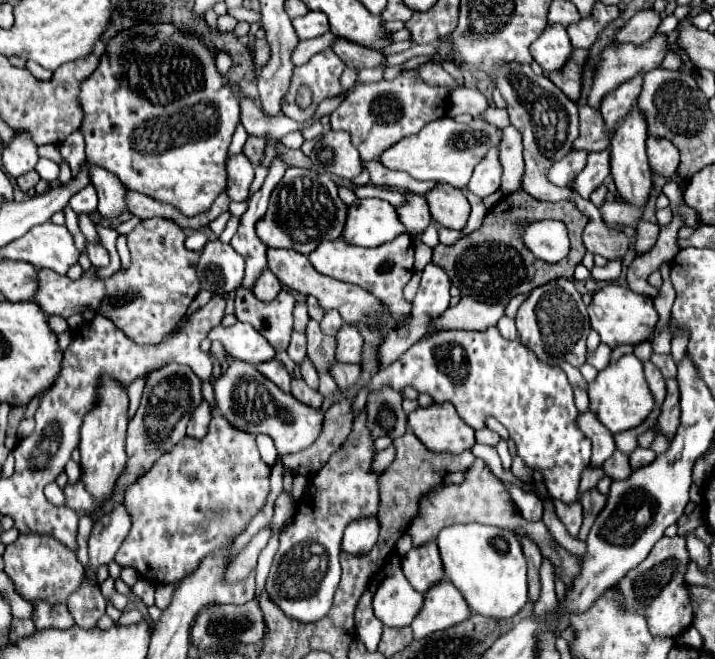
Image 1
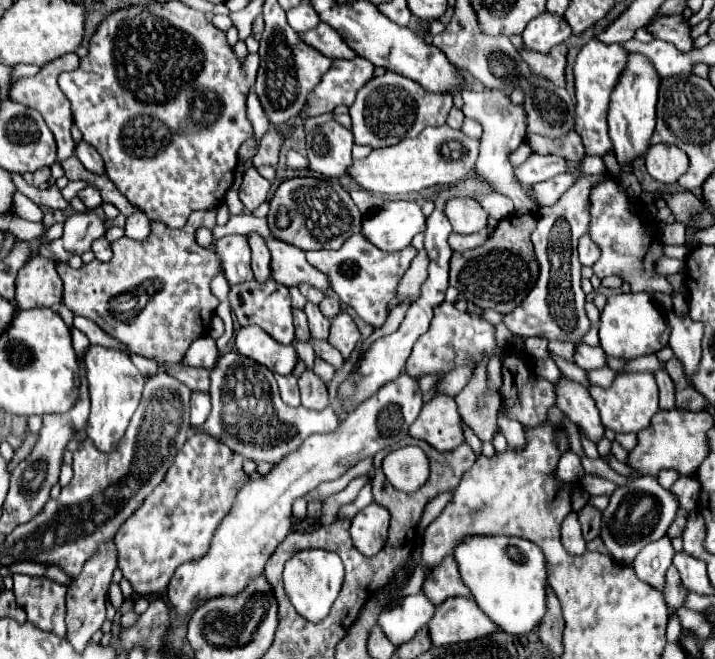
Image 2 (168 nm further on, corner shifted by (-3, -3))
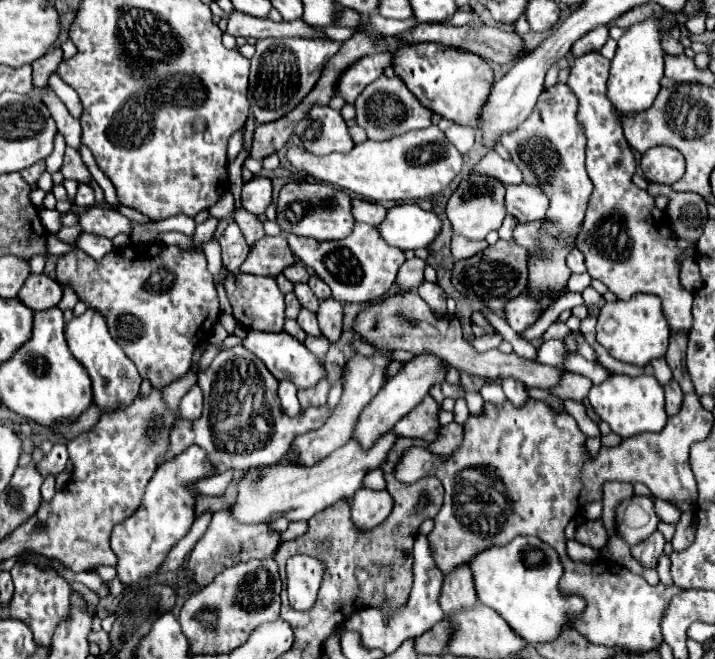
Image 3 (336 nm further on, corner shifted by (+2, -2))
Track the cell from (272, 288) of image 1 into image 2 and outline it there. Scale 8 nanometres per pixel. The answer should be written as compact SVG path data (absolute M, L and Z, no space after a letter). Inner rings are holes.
M251 233L249 235L249 247L251 247L251 253L253 253L251 267L253 267L253 273L255 273L255 281L271 281L273 275L271 275L271 269L269 269L269 249L267 249L263 237L257 235L257 233Z

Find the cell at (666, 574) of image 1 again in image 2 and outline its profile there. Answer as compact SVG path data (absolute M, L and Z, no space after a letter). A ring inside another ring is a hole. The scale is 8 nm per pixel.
M661 537L661 541L649 543L641 549L641 553L633 561L633 569L641 581L653 585L657 591L665 589L665 573L671 565L675 549L669 537Z

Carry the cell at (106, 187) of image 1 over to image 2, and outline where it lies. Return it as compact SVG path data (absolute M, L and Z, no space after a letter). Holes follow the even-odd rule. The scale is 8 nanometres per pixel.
M81 141L75 149L75 155L79 157L79 161L85 165L85 169L89 169L91 173L101 173L105 175L105 165L101 161L101 155L85 141Z

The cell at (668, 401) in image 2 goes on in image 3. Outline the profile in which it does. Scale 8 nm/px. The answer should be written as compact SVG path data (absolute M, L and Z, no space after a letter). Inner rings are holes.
M676 380L668 382L668 384L664 386L664 392L666 392L666 414L668 414L668 416L674 416L674 414L680 412L680 408L682 408L684 392L682 392L680 386L676 384Z

